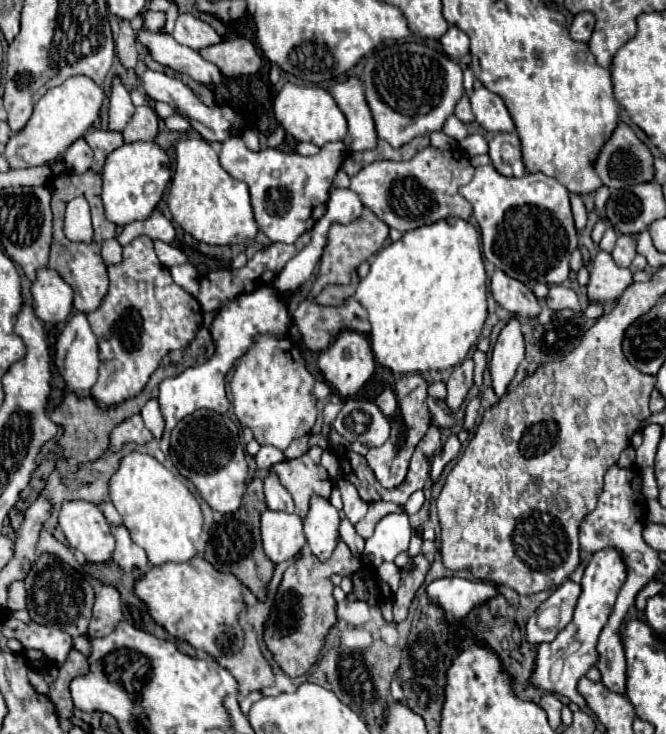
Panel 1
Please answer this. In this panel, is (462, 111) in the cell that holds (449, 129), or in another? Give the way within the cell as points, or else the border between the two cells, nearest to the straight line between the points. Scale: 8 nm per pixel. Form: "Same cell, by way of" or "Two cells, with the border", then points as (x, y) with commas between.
Two cells, with the border (454, 114), (456, 115), (456, 117), (458, 117), (458, 119), (460, 119), (460, 121), (463, 121), (465, 124), (469, 126)

